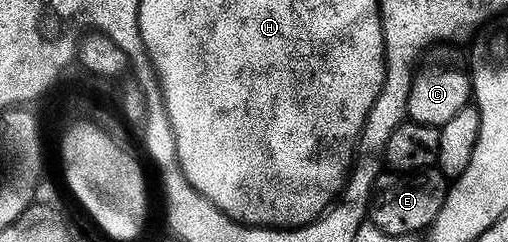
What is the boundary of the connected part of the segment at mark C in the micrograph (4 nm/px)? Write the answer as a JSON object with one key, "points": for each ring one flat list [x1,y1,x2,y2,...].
{"points":[[435,45,421,56,410,85,406,113,411,120,426,126,440,128,472,99,472,84,467,60,454,45]]}

